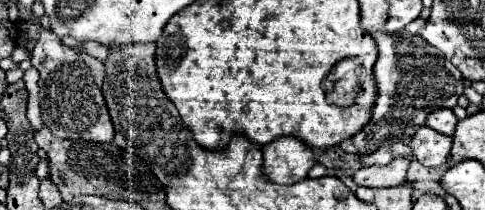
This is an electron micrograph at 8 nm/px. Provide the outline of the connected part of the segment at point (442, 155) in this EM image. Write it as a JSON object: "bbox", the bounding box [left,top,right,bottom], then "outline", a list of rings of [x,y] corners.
{"bbox":[409,126,453,168],"outline":[[[427,126],[419,128],[409,142],[415,158],[427,168],[443,166],[451,156],[451,144],[453,144],[451,136],[443,136]]]}

